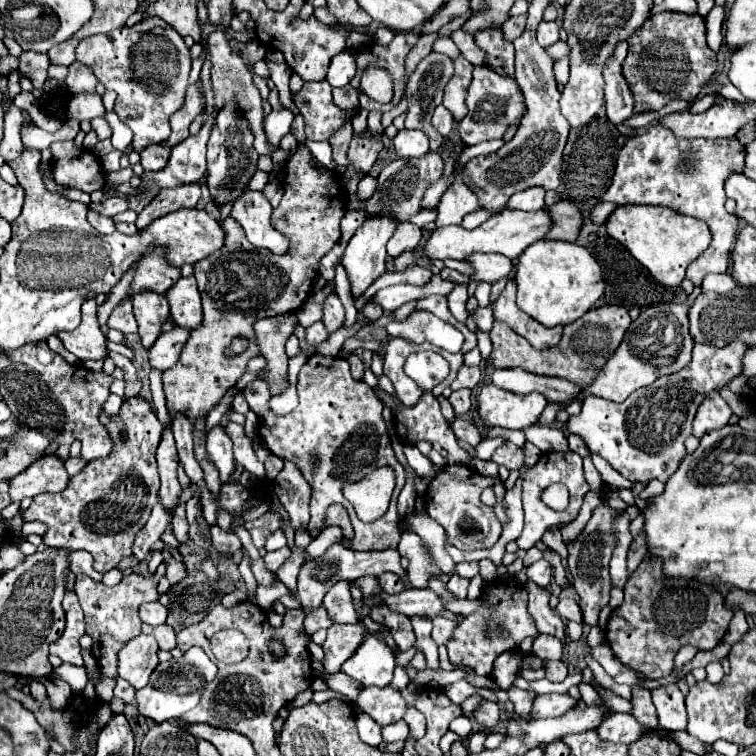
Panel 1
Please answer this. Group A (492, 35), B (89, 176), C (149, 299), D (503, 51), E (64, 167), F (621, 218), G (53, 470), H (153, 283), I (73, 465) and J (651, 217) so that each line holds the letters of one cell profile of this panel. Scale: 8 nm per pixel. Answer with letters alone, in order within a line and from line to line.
A D
B E
C
F J
G
H
I

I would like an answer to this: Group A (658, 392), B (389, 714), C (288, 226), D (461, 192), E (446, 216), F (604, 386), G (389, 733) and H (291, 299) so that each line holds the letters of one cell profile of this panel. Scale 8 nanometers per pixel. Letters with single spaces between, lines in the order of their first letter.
A
B
C H
D E
F
G

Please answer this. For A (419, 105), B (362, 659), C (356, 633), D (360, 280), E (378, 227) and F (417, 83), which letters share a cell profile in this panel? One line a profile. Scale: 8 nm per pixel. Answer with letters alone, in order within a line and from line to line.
A F
B
C
D E

